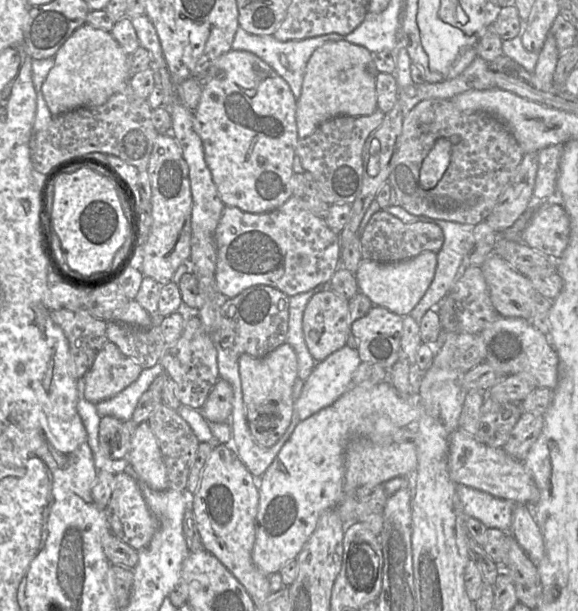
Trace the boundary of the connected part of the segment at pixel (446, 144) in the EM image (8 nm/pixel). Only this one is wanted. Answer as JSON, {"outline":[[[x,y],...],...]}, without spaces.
{"outline":[[[447,138],[438,139],[422,162],[420,185],[423,189],[432,189],[442,178],[450,160],[451,143]]]}

